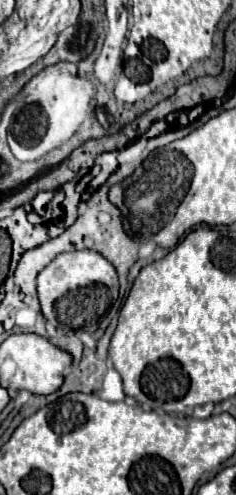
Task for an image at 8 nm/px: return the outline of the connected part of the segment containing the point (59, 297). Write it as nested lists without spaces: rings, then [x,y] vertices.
[[[75,250],[55,256],[37,276],[37,294],[43,314],[53,316],[57,324],[71,330],[95,330],[99,318],[117,300],[119,282],[111,262],[99,252]]]

